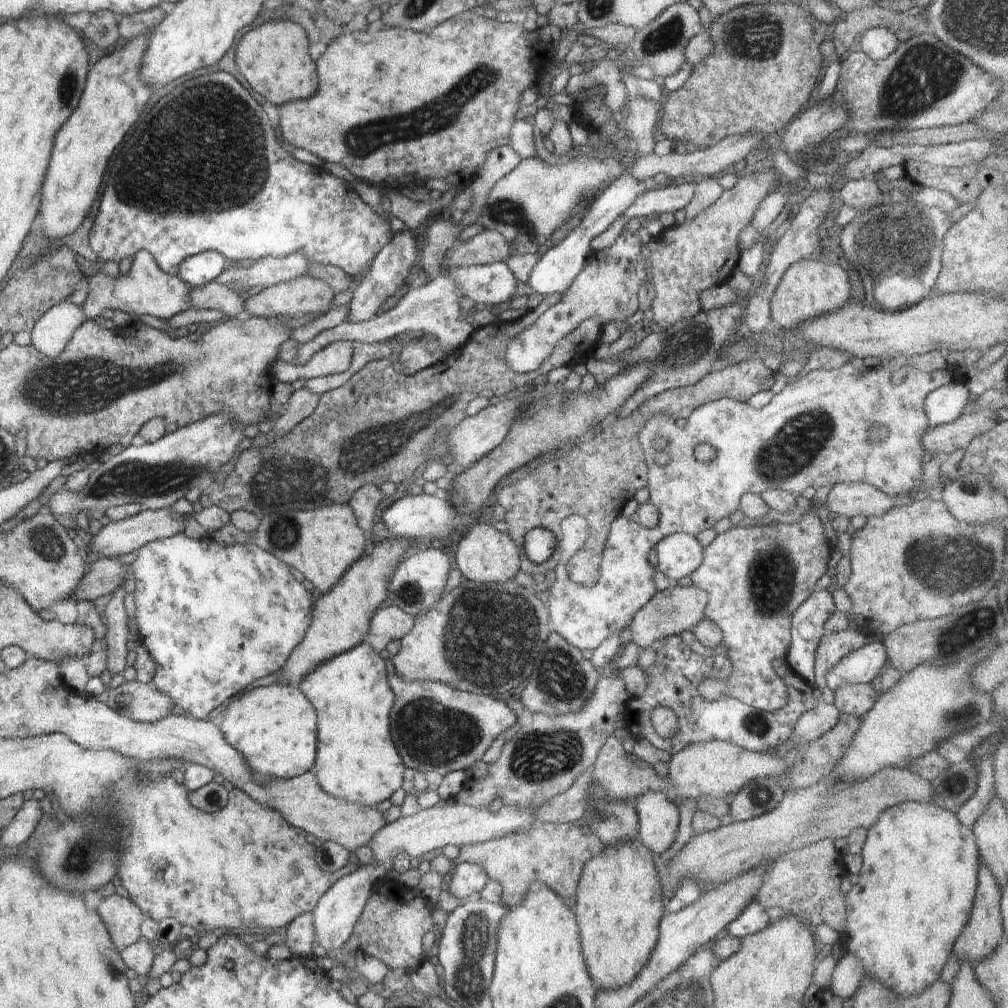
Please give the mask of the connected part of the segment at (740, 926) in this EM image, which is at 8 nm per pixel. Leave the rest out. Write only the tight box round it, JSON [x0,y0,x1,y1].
[724,898,770,939]

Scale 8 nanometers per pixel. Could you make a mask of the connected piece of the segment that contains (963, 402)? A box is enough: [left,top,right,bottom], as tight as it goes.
[924,381,969,428]

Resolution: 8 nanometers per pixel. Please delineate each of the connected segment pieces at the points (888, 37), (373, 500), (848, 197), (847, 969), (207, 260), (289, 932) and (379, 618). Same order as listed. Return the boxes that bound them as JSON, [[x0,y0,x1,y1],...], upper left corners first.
[[856,27,898,61],[348,484,383,535],[838,179,882,211],[828,950,864,1001],[178,251,230,289],[284,912,315,958],[365,604,415,652]]

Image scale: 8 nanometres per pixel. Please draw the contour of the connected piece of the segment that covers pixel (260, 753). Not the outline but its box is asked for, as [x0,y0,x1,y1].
[220,684,317,784]

